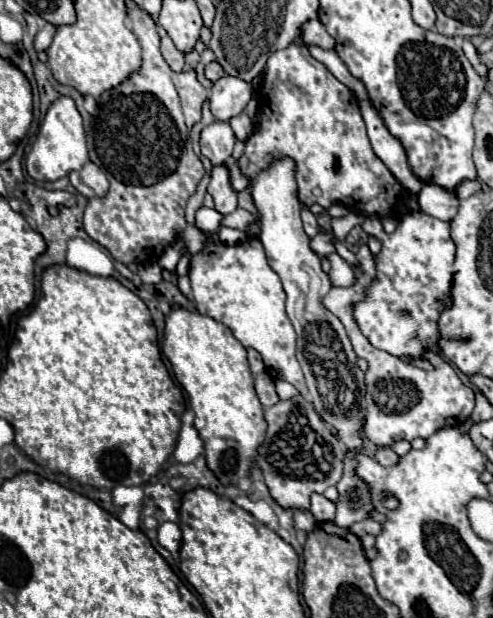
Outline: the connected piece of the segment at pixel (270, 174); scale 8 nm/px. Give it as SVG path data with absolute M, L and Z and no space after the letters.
M276 158L268 164L268 168L264 168L252 182L252 198L254 198L254 206L258 208L258 216L260 216L260 242L266 250L266 258L268 258L268 264L272 266L272 270L280 276L282 280L282 286L284 286L284 292L288 296L286 300L286 312L288 312L288 318L298 334L298 340L296 340L296 358L302 366L302 372L304 372L304 378L306 378L306 384L308 384L308 390L312 394L312 402L314 402L314 408L316 412L322 416L324 422L328 422L330 426L334 426L338 430L338 436L340 440L346 444L346 458L344 458L344 476L342 480L338 482L338 492L340 492L340 500L336 504L336 520L334 524L336 526L342 526L342 528L350 528L354 522L360 522L366 518L366 514L372 510L372 502L370 502L370 488L366 482L362 482L356 472L354 472L354 460L352 460L352 454L356 452L356 448L362 446L362 436L360 436L360 428L362 428L362 422L364 422L364 392L366 392L366 386L364 386L364 372L356 366L356 354L350 346L350 340L344 332L344 326L342 322L332 314L328 312L324 306L322 306L322 298L328 294L330 290L330 278L328 274L322 272L320 268L320 256L314 254L308 246L310 238L306 236L304 228L302 228L302 220L300 220L300 200L298 200L298 186L296 186L296 162L292 158Z

